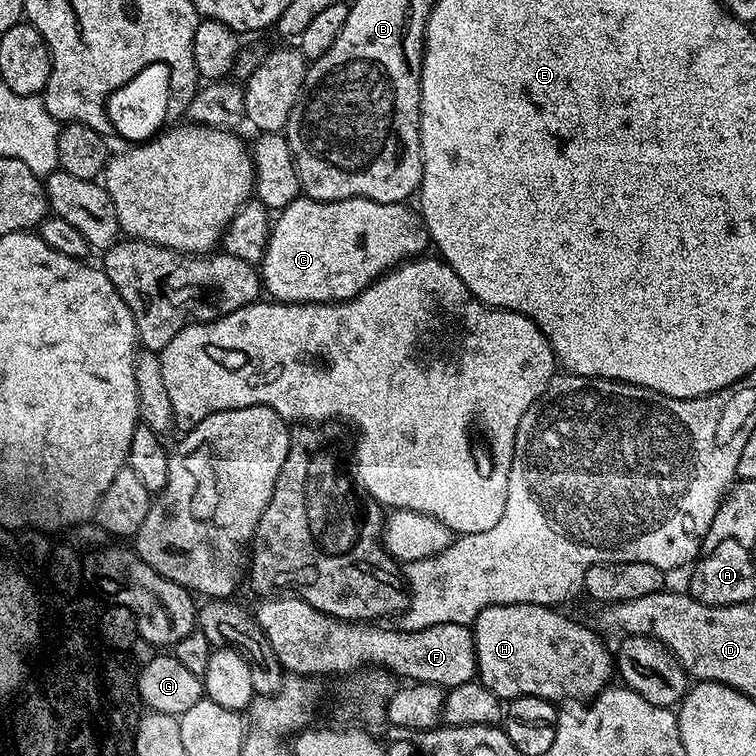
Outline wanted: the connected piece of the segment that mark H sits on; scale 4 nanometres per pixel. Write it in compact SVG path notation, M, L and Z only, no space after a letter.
M495 604L476 615L476 671L480 683L507 702L519 696L537 696L553 702L588 702L614 680L614 656L592 628L563 616L547 604Z

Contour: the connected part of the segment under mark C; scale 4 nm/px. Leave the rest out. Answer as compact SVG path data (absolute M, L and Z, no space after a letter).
M298 198L293 204L287 204L275 217L272 228L272 237L268 243L268 249L262 261L262 288L269 292L271 299L286 304L330 304L342 300L349 300L358 295L363 288L368 288L385 272L421 255L424 247L429 247L430 237L428 227L424 225L424 218L415 207L407 208L407 203L387 204L386 202L374 202L370 198L346 198L345 200L310 200Z

